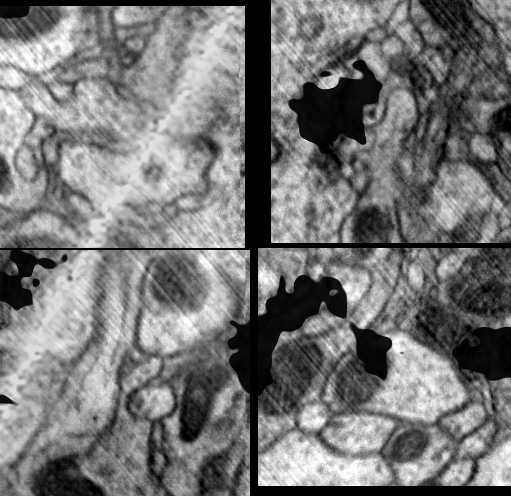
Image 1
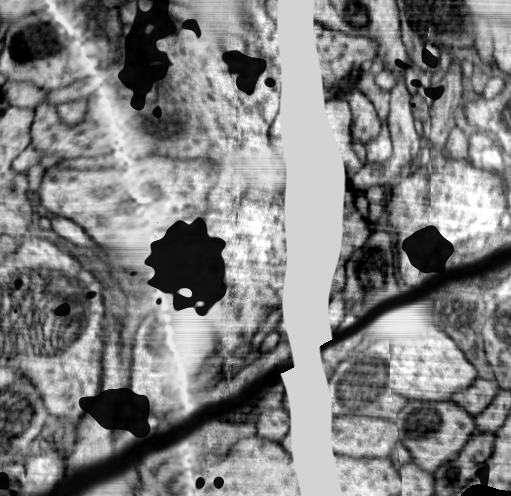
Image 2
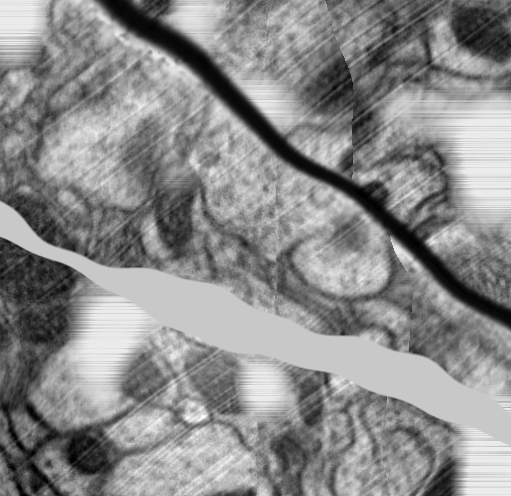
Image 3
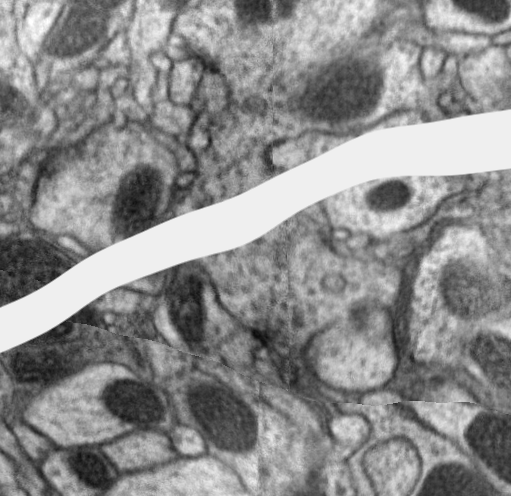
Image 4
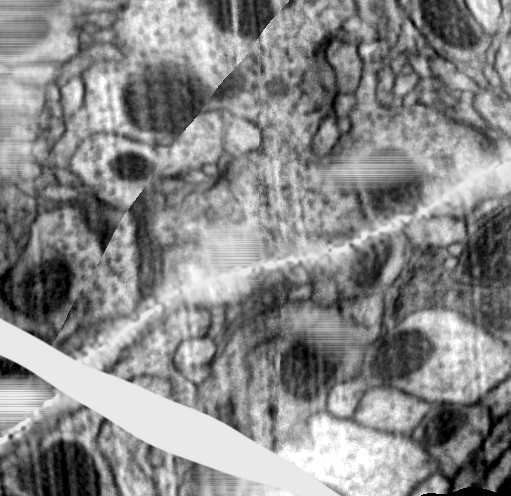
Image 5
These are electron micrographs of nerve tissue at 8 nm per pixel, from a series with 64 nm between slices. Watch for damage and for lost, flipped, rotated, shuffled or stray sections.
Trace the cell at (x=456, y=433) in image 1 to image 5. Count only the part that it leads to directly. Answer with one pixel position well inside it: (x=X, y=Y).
(x=501, y=402)

